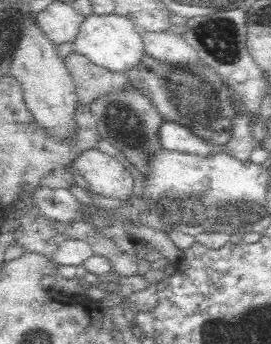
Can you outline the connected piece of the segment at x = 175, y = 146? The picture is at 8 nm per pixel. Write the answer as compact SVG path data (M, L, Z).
M164 121L159 125L158 140L160 140L160 147L180 153L212 155L216 151L226 152L226 146L214 146L202 142L202 139L192 134L186 126L174 122Z

